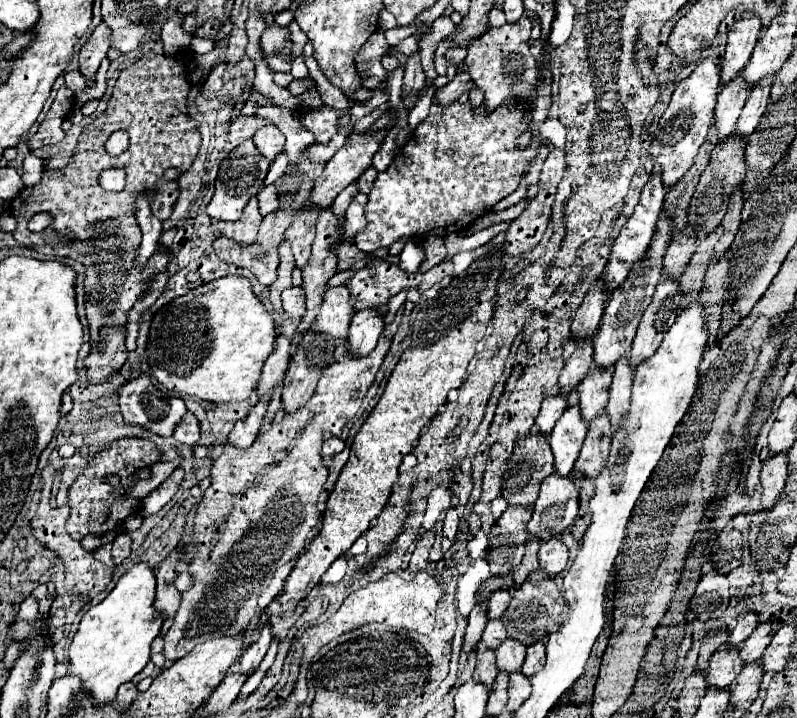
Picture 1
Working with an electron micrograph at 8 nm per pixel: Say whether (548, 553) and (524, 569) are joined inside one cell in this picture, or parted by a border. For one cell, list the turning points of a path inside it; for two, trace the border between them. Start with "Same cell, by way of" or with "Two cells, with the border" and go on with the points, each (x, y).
Two cells, with the border (539, 569), (538, 551), (542, 542)

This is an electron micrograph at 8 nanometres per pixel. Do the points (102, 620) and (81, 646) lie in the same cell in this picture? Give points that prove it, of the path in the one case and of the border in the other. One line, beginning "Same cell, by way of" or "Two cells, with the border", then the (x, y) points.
Same cell, by way of (96, 634)

